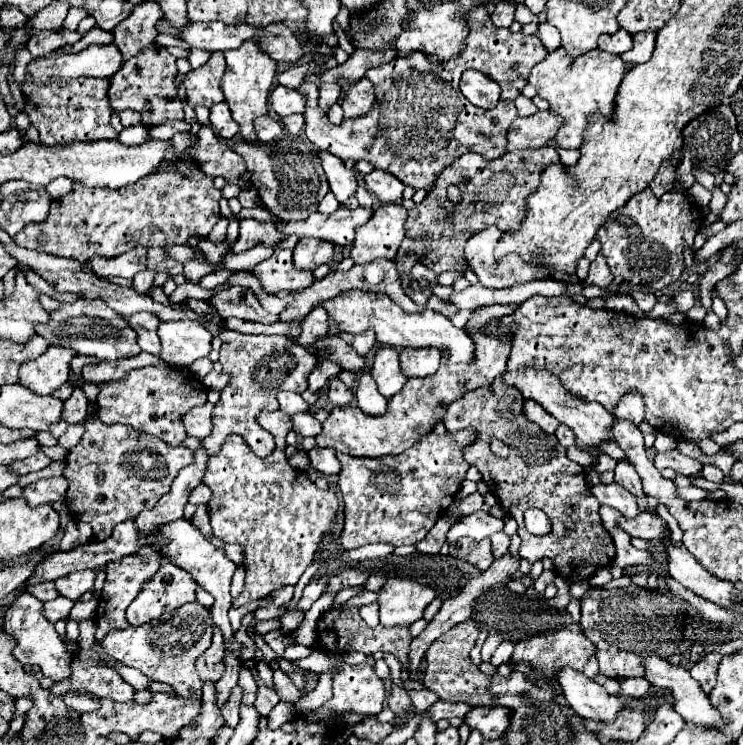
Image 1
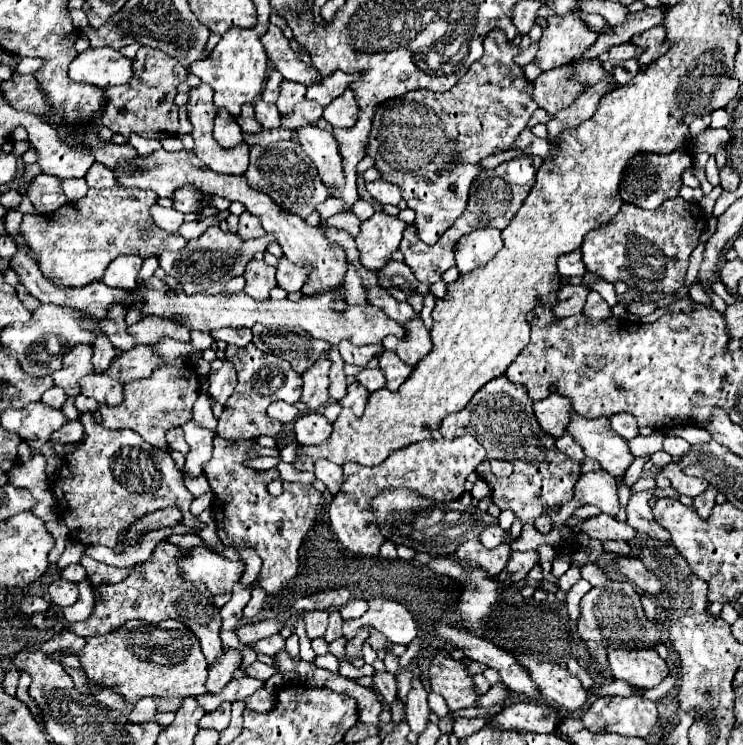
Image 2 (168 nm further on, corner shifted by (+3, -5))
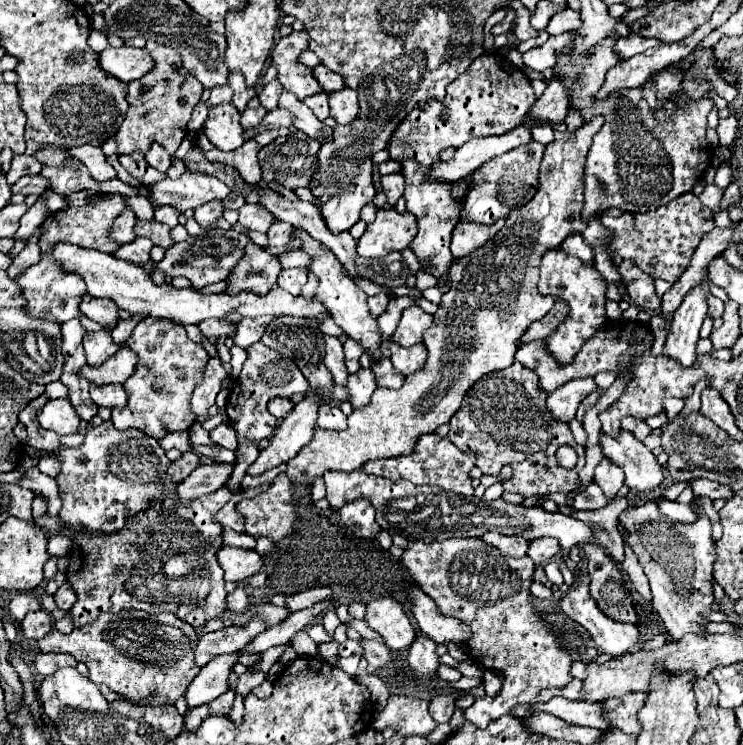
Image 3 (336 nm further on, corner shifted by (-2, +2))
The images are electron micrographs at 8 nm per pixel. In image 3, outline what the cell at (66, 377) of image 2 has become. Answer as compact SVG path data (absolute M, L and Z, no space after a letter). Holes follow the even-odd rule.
M99 330L99 332L87 332L83 336L83 348L87 352L87 364L97 366L103 364L109 356L115 356L121 344L113 342L109 330Z

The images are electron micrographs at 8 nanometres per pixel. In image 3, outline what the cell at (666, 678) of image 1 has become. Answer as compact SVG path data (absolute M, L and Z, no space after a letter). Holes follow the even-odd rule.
M579 584L571 588L561 598L561 610L575 622L579 622L595 640L595 644L613 658L619 658L627 652L631 652L639 642L637 626L615 622L609 616L605 616L597 602L593 600L589 586Z

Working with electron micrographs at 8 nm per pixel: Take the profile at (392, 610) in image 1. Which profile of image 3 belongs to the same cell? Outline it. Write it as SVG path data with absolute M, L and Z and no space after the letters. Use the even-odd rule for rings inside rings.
M377 598L369 602L365 620L367 626L375 630L385 640L385 646L391 650L409 648L415 640L415 630L407 614L393 598Z

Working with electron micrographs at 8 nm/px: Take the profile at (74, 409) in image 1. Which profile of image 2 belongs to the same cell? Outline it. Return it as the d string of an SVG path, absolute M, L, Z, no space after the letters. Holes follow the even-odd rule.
M74 419L74 421L68 421L68 425L64 425L62 429L58 429L52 435L52 439L58 443L72 443L72 441L80 441L82 435L84 435L82 423L80 423L80 419Z

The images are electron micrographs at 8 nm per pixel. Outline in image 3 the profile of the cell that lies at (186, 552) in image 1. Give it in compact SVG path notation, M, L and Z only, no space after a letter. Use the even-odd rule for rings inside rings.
M223 546L221 552L217 552L217 560L225 572L225 580L235 584L245 582L247 578L257 574L263 566L263 558L255 550L233 546Z

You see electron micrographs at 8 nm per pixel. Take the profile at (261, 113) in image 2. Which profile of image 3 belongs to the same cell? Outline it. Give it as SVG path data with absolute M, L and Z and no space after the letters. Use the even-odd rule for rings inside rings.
M253 98L249 104L247 104L247 108L245 108L245 112L241 112L241 126L243 128L253 128L253 126L257 126L259 122L261 122L261 118L267 114L267 110L261 106L261 102L257 100L257 98Z

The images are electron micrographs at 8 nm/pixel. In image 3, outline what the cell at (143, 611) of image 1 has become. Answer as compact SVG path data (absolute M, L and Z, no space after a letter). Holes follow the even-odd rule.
M183 452L183 456L175 462L171 462L167 478L165 478L165 496L159 500L151 500L149 508L145 512L139 512L137 516L131 516L127 520L127 526L115 534L101 534L101 532L87 532L81 526L69 526L59 522L57 518L49 516L49 512L37 520L33 520L39 528L43 528L49 534L65 534L65 530L71 530L75 538L71 538L71 550L69 550L69 566L67 566L67 582L77 592L77 602L69 610L73 614L73 626L85 626L101 612L121 612L127 608L143 610L147 614L157 612L173 612L181 620L189 622L193 628L203 626L205 620L217 618L225 610L225 580L221 566L217 562L217 552L223 546L223 526L215 520L215 512L227 504L231 498L231 490L227 486L195 498L195 500L177 500L175 488L179 482L183 482L197 466L199 456L195 452Z

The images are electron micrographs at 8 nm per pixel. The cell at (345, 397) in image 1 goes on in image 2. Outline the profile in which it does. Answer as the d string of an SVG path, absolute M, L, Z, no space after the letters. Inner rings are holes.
M336 347L330 349L330 361L332 361L332 367L330 367L330 387L328 387L328 395L330 395L330 401L340 401L344 395L346 395L346 375L344 375L344 361L338 353Z

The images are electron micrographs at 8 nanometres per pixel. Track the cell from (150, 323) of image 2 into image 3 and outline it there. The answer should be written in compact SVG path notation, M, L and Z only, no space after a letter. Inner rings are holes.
M153 316L133 328L125 346L129 346L139 360L133 376L123 384L129 404L123 410L113 410L113 426L117 430L135 428L157 440L175 430L189 430L195 422L189 398L193 394L193 388L201 382L205 362L209 358L207 350L201 344L193 342L181 324L173 324L173 320Z

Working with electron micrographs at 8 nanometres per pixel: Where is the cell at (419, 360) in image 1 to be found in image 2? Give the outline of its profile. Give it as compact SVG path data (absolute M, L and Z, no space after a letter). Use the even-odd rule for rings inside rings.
M420 317L408 321L404 327L408 327L408 339L396 339L394 335L390 335L384 339L382 345L384 345L384 349L394 351L406 365L414 367L424 355L430 353L432 341L430 341L430 333L424 327Z

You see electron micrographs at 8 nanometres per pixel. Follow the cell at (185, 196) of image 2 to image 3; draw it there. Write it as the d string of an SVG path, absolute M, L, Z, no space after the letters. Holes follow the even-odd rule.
M185 172L181 178L163 178L149 186L149 200L153 210L159 206L173 206L179 212L197 208L209 200L223 200L229 194L229 186L215 176L205 176L199 172Z

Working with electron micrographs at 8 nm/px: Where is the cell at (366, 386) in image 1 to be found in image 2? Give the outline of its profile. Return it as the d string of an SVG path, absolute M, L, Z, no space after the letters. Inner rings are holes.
M354 381L354 383L348 385L348 395L340 401L340 405L352 409L354 415L362 415L364 407L366 407L366 403L368 403L368 397L370 397L370 391L368 391L362 383Z

